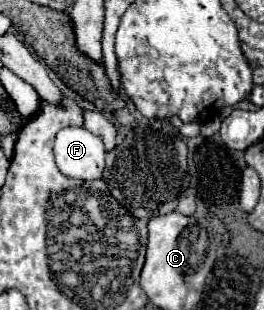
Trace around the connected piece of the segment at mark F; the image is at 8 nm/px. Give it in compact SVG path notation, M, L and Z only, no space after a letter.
M83 127L61 129L55 137L55 163L73 179L101 179L105 153L103 141Z

